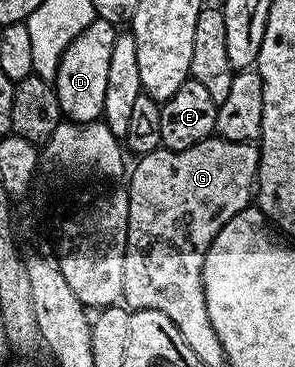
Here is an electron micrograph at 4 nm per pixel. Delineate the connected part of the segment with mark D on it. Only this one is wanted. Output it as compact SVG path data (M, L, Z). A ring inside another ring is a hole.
M95 16L92 17L89 28L85 28L85 32L81 32L69 44L69 48L65 48L53 83L64 119L82 124L94 122L102 115L105 83L109 81L109 60L113 57L116 33L116 23Z

